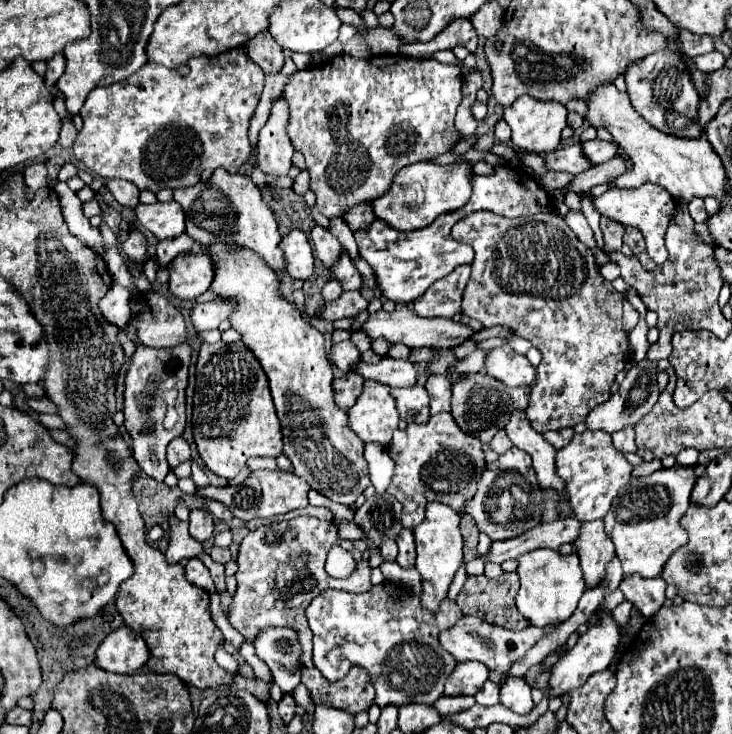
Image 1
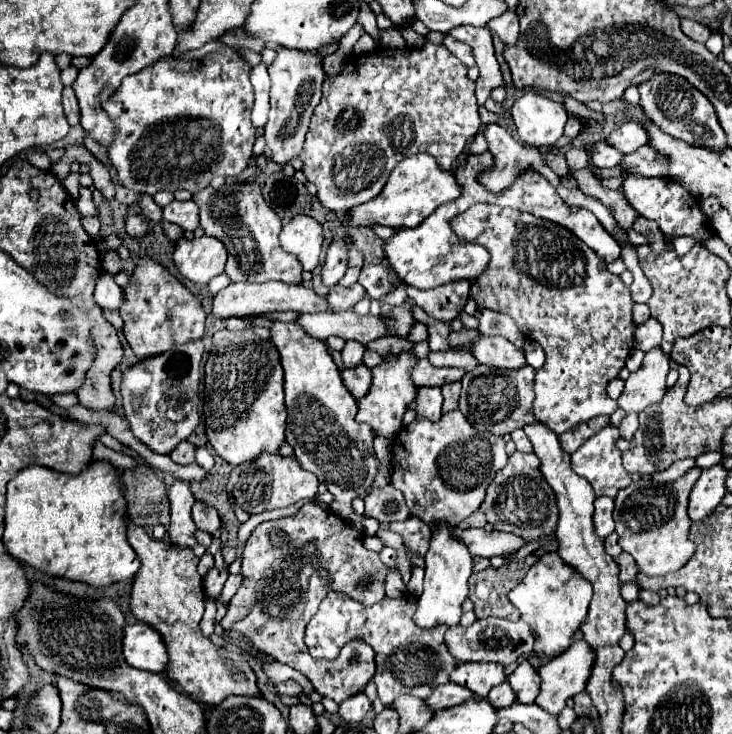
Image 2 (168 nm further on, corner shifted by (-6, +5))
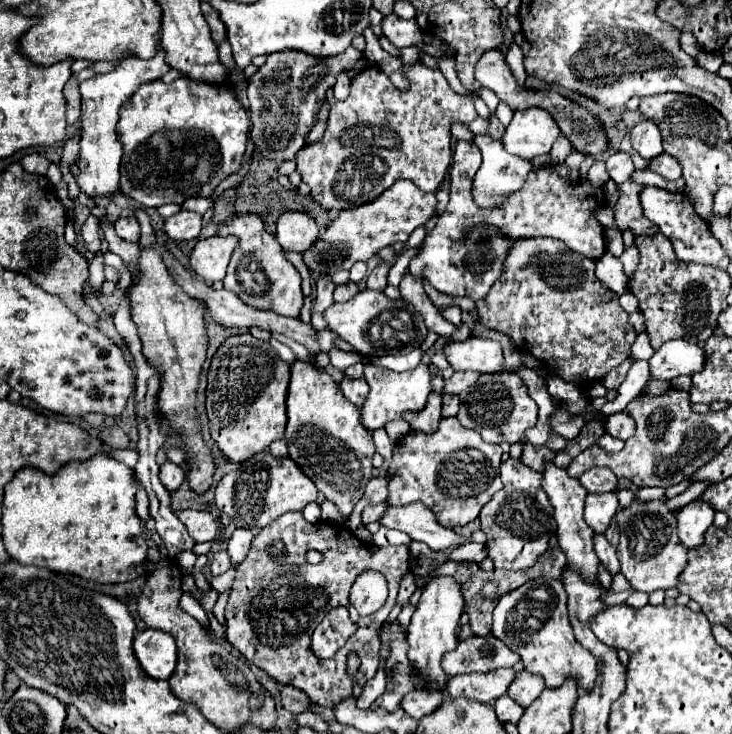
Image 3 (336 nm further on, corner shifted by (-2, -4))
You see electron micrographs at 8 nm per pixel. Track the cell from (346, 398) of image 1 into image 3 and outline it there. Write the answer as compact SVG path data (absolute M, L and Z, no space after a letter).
M344 377L340 381L340 389L344 393L344 397L354 403L356 407L362 407L362 403L366 401L366 395L368 395L368 387L366 387L366 381L360 377L360 379L352 379L352 377Z

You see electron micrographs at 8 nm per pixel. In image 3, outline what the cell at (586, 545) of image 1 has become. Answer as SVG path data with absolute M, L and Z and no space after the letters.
M588 495L584 519L596 533L604 533L610 527L610 521L616 511L618 511L616 495Z

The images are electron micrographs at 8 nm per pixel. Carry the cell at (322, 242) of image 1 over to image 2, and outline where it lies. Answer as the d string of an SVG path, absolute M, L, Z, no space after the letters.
M336 240L330 244L326 252L326 260L322 264L322 282L324 286L334 286L340 282L348 268L348 252L344 240Z

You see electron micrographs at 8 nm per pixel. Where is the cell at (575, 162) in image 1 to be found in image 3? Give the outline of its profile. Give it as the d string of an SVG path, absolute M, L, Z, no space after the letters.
M614 153L606 159L606 169L608 169L610 179L616 181L618 185L622 185L624 181L630 179L634 165L632 165L632 159L626 153Z

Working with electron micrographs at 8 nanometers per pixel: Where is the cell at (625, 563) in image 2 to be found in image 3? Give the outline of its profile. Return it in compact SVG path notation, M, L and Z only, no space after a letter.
M594 535L594 549L600 563L610 571L610 575L620 573L620 563L616 559L616 547L612 547L604 535Z

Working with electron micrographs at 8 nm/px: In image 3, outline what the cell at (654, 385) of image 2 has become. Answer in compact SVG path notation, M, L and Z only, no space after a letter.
M676 339L666 341L650 357L648 363L650 363L650 379L674 379L678 375L692 375L702 371L704 355L700 345Z

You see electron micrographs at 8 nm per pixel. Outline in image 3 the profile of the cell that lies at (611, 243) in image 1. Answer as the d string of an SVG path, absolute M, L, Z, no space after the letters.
M626 181L620 185L620 197L614 205L614 221L620 231L628 229L628 223L642 217L642 207L638 203L638 191L642 185Z

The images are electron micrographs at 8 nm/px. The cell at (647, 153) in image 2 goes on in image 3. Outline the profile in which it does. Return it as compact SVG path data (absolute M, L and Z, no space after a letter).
M666 153L650 159L650 163L648 163L646 169L662 175L662 177L668 179L668 181L674 181L674 179L678 179L678 177L682 175L682 169L680 169L678 161L674 161L674 159L672 159L670 155L666 155Z

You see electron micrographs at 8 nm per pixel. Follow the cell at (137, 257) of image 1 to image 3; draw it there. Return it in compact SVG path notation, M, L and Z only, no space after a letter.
M130 215L130 217L120 217L120 219L114 223L114 227L116 227L118 237L124 239L124 241L138 241L138 239L140 239L140 225L138 225L138 221L136 221L134 215Z

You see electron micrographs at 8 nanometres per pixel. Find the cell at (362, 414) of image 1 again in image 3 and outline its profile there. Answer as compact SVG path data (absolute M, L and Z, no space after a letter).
M368 363L364 369L364 379L370 385L370 393L366 397L366 403L362 407L362 415L360 415L360 423L368 429L368 431L376 431L382 429L386 423L400 419L404 411L420 411L426 405L426 397L432 391L430 385L430 373L426 365L418 365L410 371L390 371L378 365Z

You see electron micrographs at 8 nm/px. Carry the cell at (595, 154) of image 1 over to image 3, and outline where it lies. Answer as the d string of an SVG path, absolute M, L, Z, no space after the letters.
M642 121L630 129L630 143L634 151L638 151L644 159L652 159L664 151L660 129L652 121Z

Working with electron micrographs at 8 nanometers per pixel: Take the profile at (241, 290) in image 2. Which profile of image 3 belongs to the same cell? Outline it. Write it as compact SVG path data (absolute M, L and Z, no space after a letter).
M360 291L350 303L334 303L324 311L324 319L328 329L338 333L344 341L348 341L358 353L368 353L376 357L384 355L404 355L412 349L418 349L424 341L428 329L424 325L422 315L410 307L410 303L402 299L388 299L384 293L378 291Z

